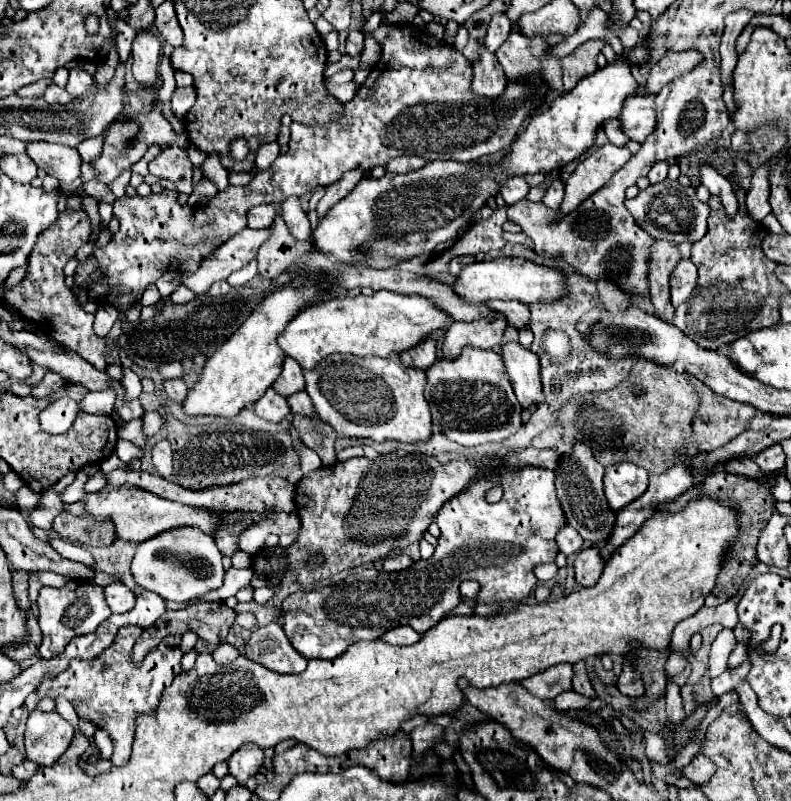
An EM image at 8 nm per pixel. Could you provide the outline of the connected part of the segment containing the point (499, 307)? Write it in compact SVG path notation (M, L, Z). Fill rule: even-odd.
M487 301L487 305L499 313L505 313L507 323L511 323L517 329L527 329L529 327L529 307L521 301Z

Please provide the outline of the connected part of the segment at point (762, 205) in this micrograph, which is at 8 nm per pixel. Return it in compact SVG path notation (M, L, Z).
M759 167L751 179L751 187L747 191L747 199L745 199L745 205L749 209L749 215L753 215L753 219L757 221L763 221L769 213L771 213L771 207L767 203L767 197L769 197L769 183L767 183L767 173L769 173L769 167Z

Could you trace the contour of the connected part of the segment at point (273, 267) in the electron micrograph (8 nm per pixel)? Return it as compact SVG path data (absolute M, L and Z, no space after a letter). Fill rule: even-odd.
M277 209L277 217L271 225L271 235L257 253L259 275L265 279L277 279L287 271L289 265L293 265L293 261L297 261L297 257L303 257L305 253L309 253L309 249L311 249L311 243L295 241L291 237L281 217L281 209Z

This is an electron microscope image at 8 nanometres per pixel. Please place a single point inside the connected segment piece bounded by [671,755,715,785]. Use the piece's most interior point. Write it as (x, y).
(697, 771)

